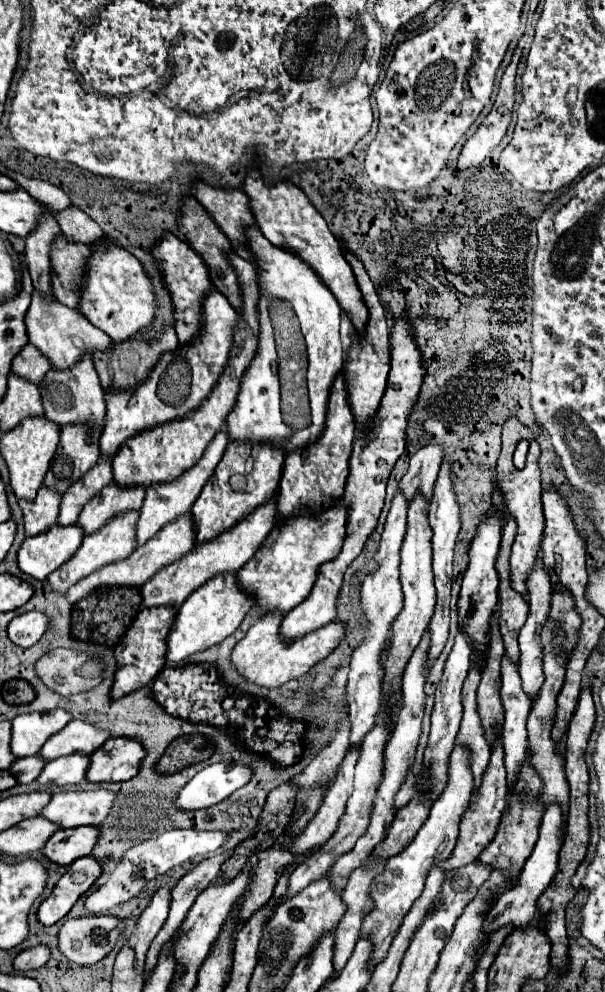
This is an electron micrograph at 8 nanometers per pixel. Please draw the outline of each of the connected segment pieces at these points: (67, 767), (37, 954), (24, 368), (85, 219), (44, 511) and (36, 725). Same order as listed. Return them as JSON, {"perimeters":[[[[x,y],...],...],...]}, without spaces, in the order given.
{"perimeters":[[[[73,754],[73,756],[57,758],[57,760],[45,764],[37,782],[43,784],[43,786],[49,786],[49,784],[55,784],[55,786],[79,784],[85,778],[87,766],[89,766],[89,756]]],[[[35,946],[35,948],[23,950],[21,954],[17,954],[13,968],[17,972],[27,972],[27,970],[41,968],[45,964],[45,960],[49,960],[49,948],[47,946]]],[[[27,344],[13,360],[13,368],[11,372],[23,380],[29,380],[33,384],[41,384],[41,380],[45,378],[45,374],[51,370],[49,360],[33,346]]],[[[75,206],[59,212],[57,222],[65,240],[69,242],[81,242],[91,246],[103,238],[103,230],[97,226],[97,222],[93,222],[85,212],[81,212]]],[[[45,486],[39,488],[33,502],[21,500],[19,506],[25,520],[25,536],[29,538],[47,532],[51,526],[55,526],[59,516],[59,504],[61,504],[61,496],[57,496],[55,490]]],[[[53,708],[53,712],[21,714],[13,720],[11,752],[15,758],[35,756],[49,736],[59,732],[71,720],[69,712]]]]}

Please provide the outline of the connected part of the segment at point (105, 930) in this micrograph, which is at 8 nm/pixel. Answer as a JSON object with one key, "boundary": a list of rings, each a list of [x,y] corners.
{"boundary":[[[87,916],[67,920],[59,930],[59,952],[75,964],[89,966],[105,958],[117,936],[123,930],[123,922],[113,916]]]}

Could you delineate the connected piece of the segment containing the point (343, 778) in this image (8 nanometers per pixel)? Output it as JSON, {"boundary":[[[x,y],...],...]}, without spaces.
{"boundary":[[[351,746],[349,752],[345,754],[337,770],[335,782],[329,786],[321,808],[317,810],[315,818],[309,822],[309,826],[301,832],[301,836],[293,844],[293,854],[301,856],[305,854],[305,850],[325,844],[337,830],[339,820],[345,814],[345,804],[353,792],[353,768],[359,760],[359,754],[361,754],[359,750],[361,746]]]}

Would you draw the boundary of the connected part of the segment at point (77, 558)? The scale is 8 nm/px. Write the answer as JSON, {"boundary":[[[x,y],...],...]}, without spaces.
{"boundary":[[[125,512],[117,518],[113,518],[111,522],[105,524],[105,528],[97,530],[95,534],[89,534],[83,538],[83,544],[79,546],[79,550],[75,552],[75,556],[61,568],[57,568],[57,572],[51,572],[47,578],[47,584],[53,592],[57,594],[65,594],[73,584],[77,584],[81,578],[93,574],[97,568],[103,568],[105,564],[113,564],[119,560],[125,560],[133,550],[135,550],[135,524],[137,524],[137,514],[139,512]]]}

